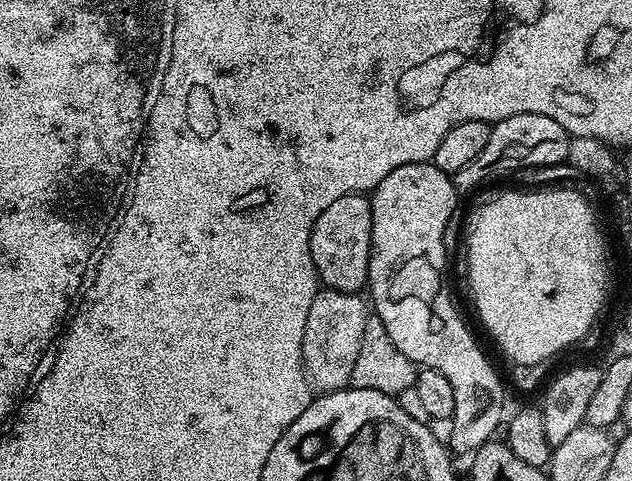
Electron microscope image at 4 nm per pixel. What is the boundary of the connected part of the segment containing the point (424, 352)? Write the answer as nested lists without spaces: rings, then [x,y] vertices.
[[[432,161],[399,165],[399,169],[387,173],[387,177],[379,181],[379,185],[371,192],[371,253],[367,295],[371,300],[372,310],[379,321],[383,321],[399,353],[406,355],[418,368],[430,367],[443,373],[443,377],[451,381],[451,389],[455,389],[455,413],[451,420],[453,432],[447,438],[447,443],[454,452],[472,453],[484,443],[490,442],[496,436],[493,434],[496,433],[497,426],[498,431],[502,426],[501,410],[505,407],[505,387],[501,384],[496,369],[489,364],[488,357],[481,352],[476,337],[461,320],[461,315],[453,304],[453,295],[449,292],[449,283],[445,280],[445,230],[449,223],[454,222],[453,210],[457,207],[457,198],[459,192],[450,175],[437,168]]]

